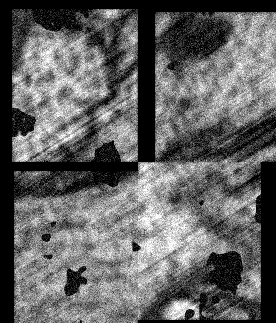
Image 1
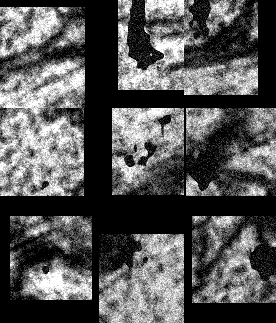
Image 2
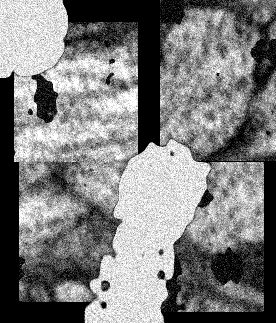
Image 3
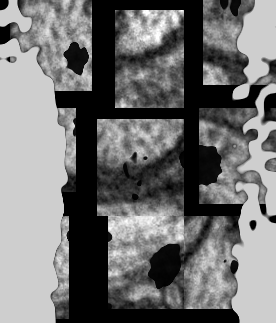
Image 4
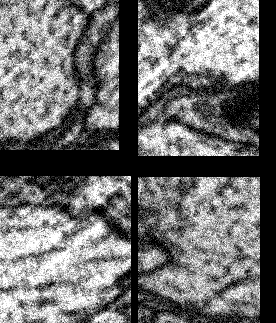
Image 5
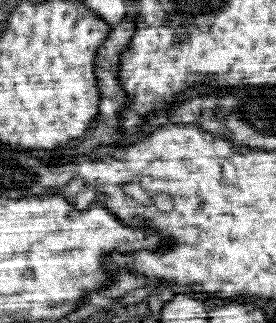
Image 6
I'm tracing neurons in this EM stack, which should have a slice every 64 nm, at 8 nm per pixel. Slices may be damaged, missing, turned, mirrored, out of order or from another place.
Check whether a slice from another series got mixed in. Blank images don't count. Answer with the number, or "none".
none

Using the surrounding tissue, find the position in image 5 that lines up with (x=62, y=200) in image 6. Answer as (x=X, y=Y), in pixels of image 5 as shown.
(x=54, y=214)

